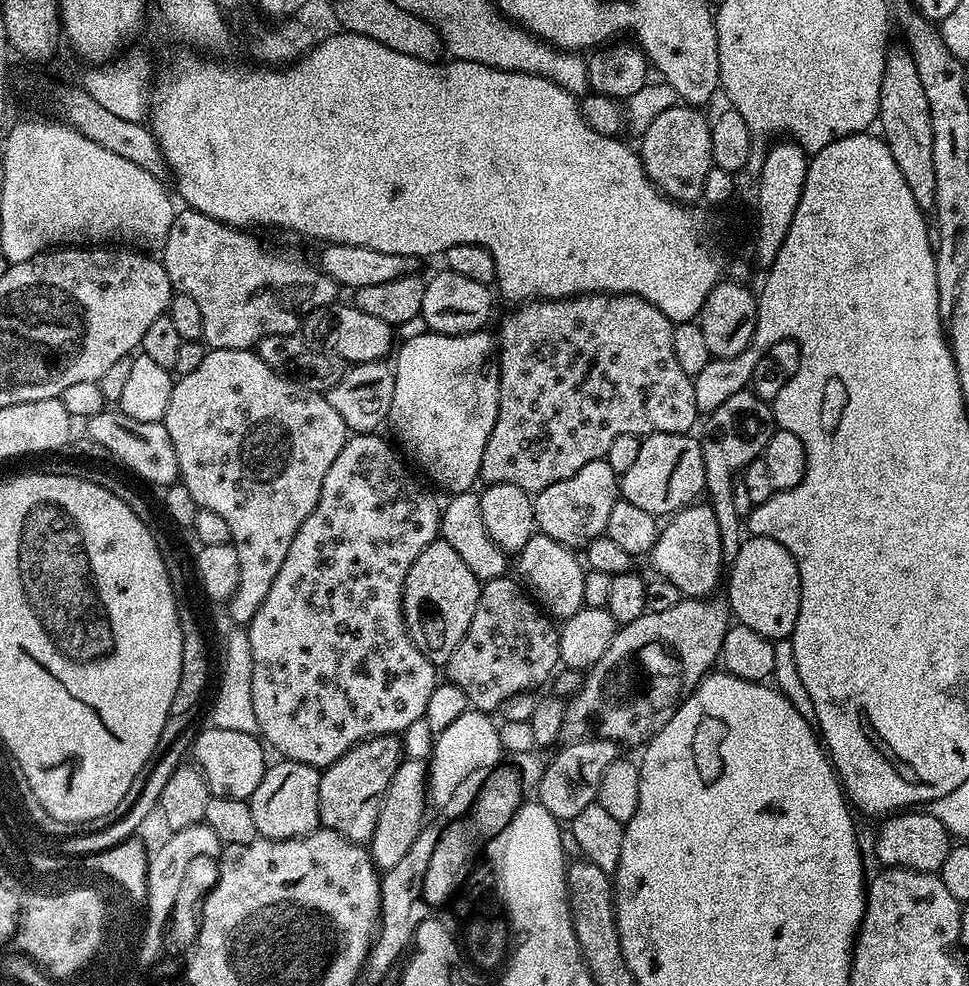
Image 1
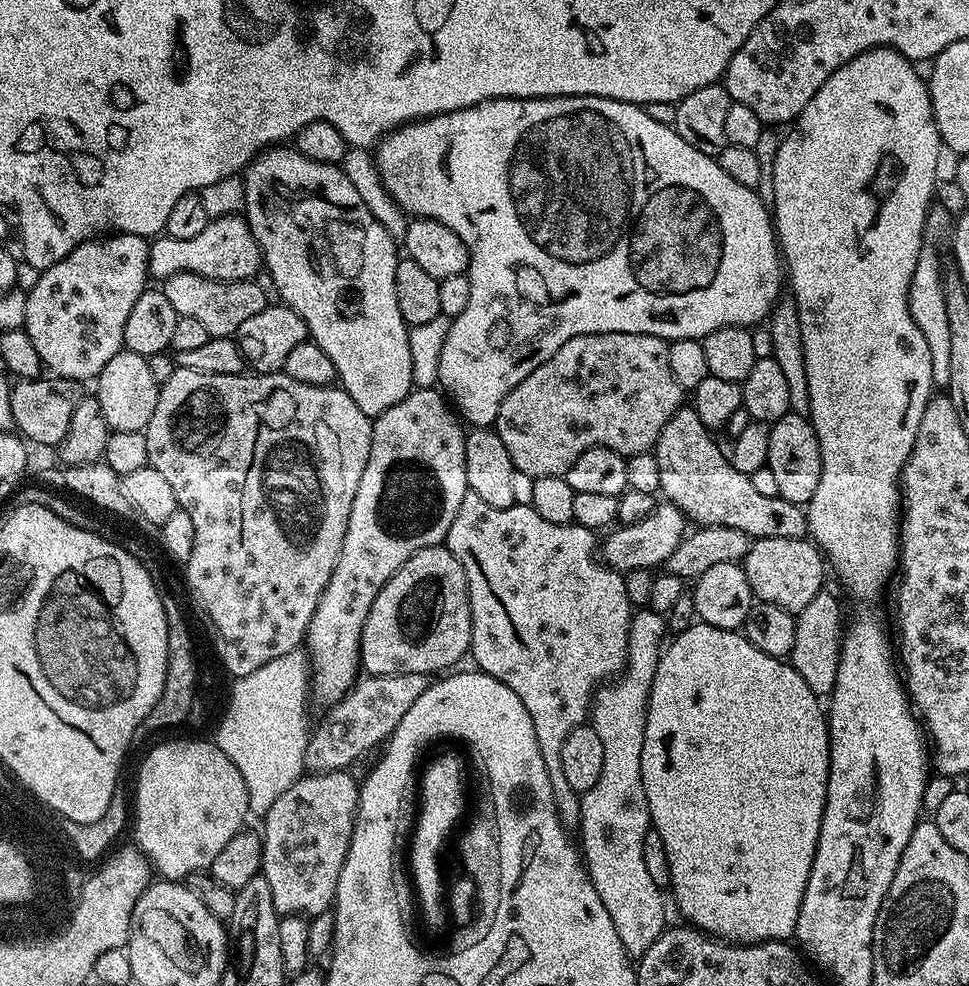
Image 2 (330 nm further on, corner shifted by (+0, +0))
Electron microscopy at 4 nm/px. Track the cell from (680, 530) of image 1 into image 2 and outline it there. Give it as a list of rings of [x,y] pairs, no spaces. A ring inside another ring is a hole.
[[[693,622],[685,632],[678,633],[671,637],[670,643],[661,651],[660,661],[656,677],[652,683],[652,689],[648,695],[648,720],[644,724],[644,741],[642,742],[642,786],[646,790],[646,802],[648,803],[648,819],[651,827],[662,838],[662,846],[666,846],[666,862],[670,862],[670,896],[676,899],[676,904],[680,907],[680,912],[685,916],[687,923],[691,927],[715,936],[718,940],[727,940],[729,944],[762,944],[765,940],[787,941],[795,933],[798,922],[798,910],[802,906],[802,898],[806,890],[806,882],[810,878],[810,870],[814,862],[816,853],[816,843],[820,833],[820,823],[824,813],[824,803],[826,802],[826,790],[828,789],[828,722],[825,709],[822,707],[821,697],[806,686],[805,679],[792,665],[785,662],[781,657],[762,654],[751,642],[744,637],[740,630],[722,630],[718,626],[710,626]]]

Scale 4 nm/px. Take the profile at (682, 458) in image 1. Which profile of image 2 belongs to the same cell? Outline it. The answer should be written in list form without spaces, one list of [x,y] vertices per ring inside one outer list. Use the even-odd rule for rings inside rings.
[[[681,406],[666,422],[664,434],[656,442],[654,455],[658,462],[660,475],[660,492],[663,499],[674,505],[681,514],[693,520],[693,525],[703,526],[734,526],[742,530],[749,538],[798,538],[808,536],[808,513],[801,505],[791,504],[781,496],[769,498],[766,494],[758,494],[751,475],[740,472],[732,464],[731,459],[711,440],[710,429],[698,418],[696,409],[691,406]]]

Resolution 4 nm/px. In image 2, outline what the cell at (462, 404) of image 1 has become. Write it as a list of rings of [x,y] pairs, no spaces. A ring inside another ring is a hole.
[[[551,96],[550,98],[530,98],[529,100],[523,100],[522,98],[487,100],[469,108],[454,110],[453,112],[438,114],[437,116],[427,116],[424,120],[413,120],[410,124],[403,124],[401,128],[395,128],[393,132],[388,133],[383,140],[375,145],[374,157],[378,166],[378,174],[398,207],[409,217],[419,218],[425,216],[431,220],[442,222],[442,226],[450,226],[450,230],[454,230],[454,234],[458,234],[458,238],[462,238],[462,242],[468,251],[473,291],[472,301],[470,306],[466,306],[466,310],[462,310],[462,314],[454,317],[448,325],[446,342],[442,342],[442,354],[438,362],[438,384],[442,389],[443,395],[451,401],[455,411],[462,417],[463,423],[472,428],[486,428],[495,425],[496,415],[506,398],[506,394],[510,394],[510,390],[514,390],[514,386],[518,386],[518,382],[522,382],[522,378],[530,378],[530,374],[534,374],[534,370],[538,370],[538,366],[542,366],[542,362],[546,362],[551,356],[558,354],[558,350],[562,346],[566,346],[566,342],[570,342],[570,338],[581,336],[582,334],[621,332],[622,334],[650,334],[669,342],[681,340],[682,338],[703,341],[705,336],[727,324],[751,329],[753,327],[752,324],[758,323],[759,320],[767,321],[772,307],[781,295],[782,253],[778,247],[773,213],[766,207],[765,201],[760,199],[759,191],[755,188],[739,185],[738,182],[730,178],[730,175],[726,174],[725,170],[722,170],[717,157],[707,156],[698,150],[694,150],[694,146],[690,146],[690,142],[686,142],[686,138],[682,138],[673,125],[654,122],[654,118],[650,118],[647,107],[639,104],[627,104],[621,100],[611,100],[601,96]]]

